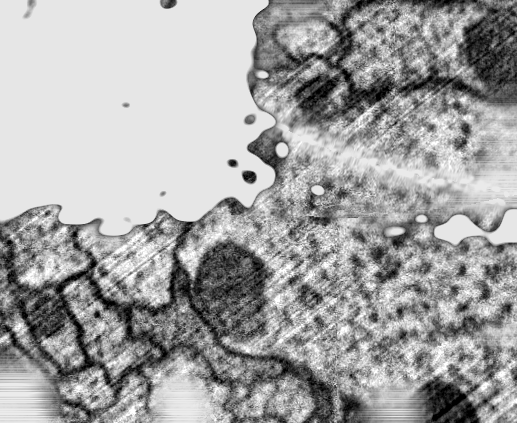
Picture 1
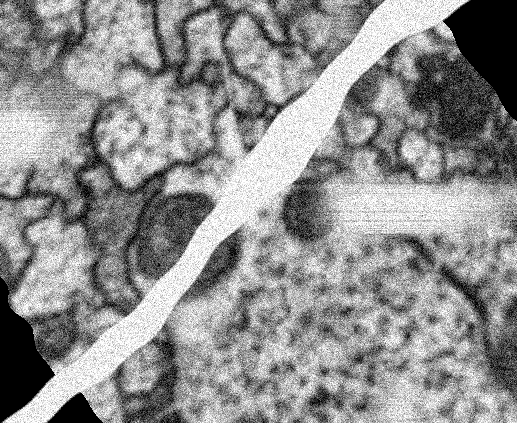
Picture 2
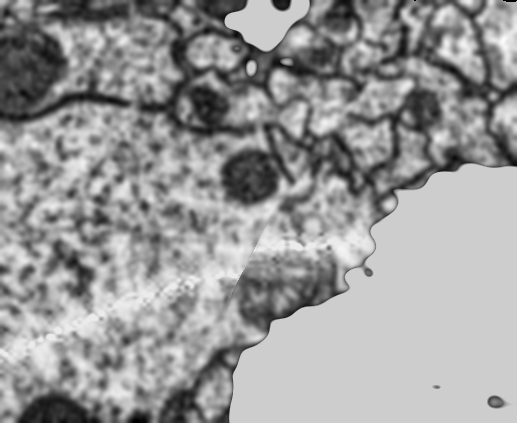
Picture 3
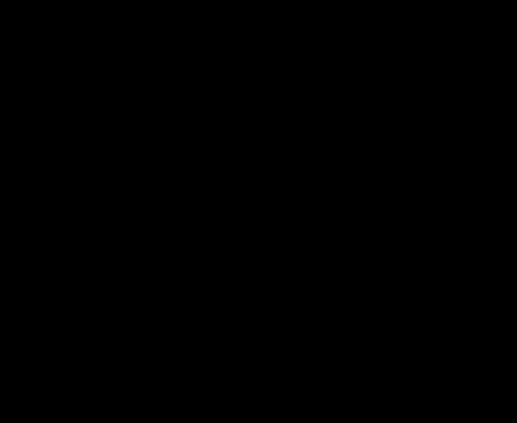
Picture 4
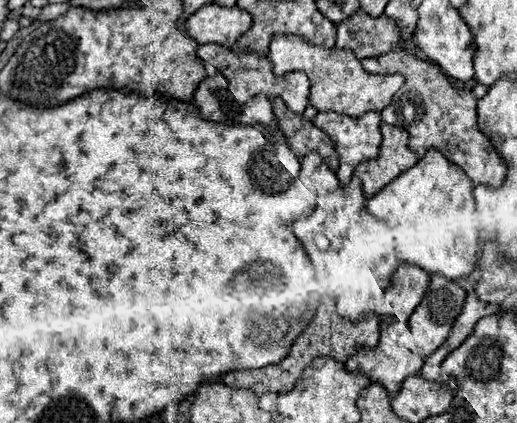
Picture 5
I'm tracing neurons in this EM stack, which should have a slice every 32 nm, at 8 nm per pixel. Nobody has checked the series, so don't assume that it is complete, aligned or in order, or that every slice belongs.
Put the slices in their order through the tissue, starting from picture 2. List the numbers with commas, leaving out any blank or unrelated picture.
2, 3, 1, 5

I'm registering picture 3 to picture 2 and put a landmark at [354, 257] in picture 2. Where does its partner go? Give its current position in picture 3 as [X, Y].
[184, 169]

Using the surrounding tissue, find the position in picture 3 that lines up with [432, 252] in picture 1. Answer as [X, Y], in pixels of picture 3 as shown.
[35, 270]

